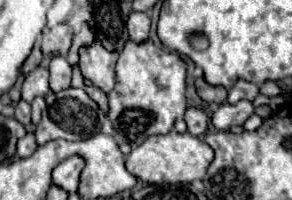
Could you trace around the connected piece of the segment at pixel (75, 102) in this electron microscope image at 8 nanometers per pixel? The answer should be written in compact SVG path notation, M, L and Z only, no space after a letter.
M67 88L61 90L57 94L49 94L47 98L47 118L49 120L41 120L37 124L35 136L37 136L37 144L47 144L51 140L63 138L63 140L85 140L95 136L101 130L99 124L99 106L87 96L87 92L83 88Z

